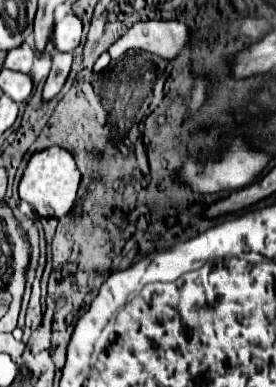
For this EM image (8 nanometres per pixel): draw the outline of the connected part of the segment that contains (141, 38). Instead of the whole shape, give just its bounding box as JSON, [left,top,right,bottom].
[110,20,188,58]

